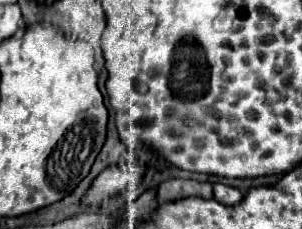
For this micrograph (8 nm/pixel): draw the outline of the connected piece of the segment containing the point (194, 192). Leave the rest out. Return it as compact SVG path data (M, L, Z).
M167 180L157 188L157 202L171 202L181 200L187 196L199 196L199 198L213 198L211 184L207 182L195 182L195 180Z

